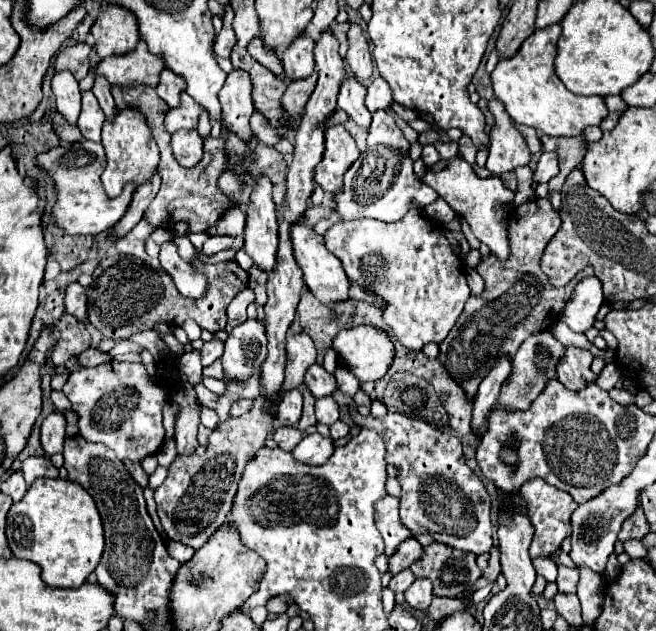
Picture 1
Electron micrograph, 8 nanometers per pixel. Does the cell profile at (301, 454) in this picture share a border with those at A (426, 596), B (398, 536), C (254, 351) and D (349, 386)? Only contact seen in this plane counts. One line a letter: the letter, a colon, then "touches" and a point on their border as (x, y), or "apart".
A: apart
B: apart
C: apart
D: apart

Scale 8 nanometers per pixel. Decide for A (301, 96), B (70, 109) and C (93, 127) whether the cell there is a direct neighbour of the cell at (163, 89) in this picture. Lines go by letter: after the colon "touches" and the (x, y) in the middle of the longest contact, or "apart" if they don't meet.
A: apart
B: apart
C: apart

